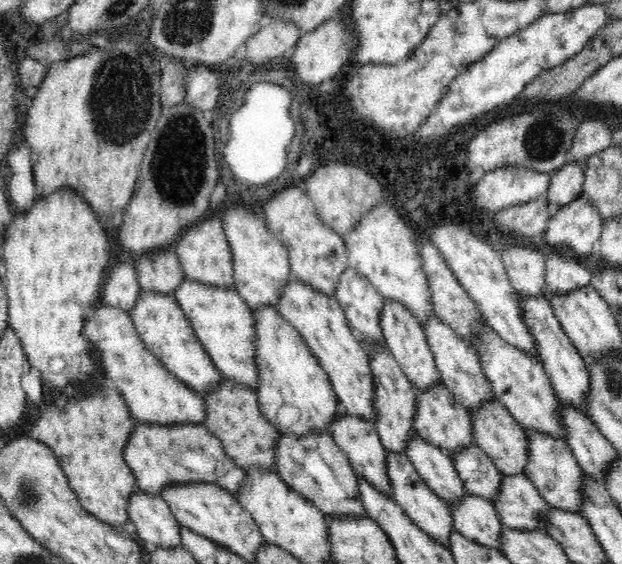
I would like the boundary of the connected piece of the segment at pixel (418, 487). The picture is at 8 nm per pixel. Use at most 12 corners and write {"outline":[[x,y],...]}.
{"outline":[[386,451],[393,499],[449,547],[453,515],[406,454]]}

